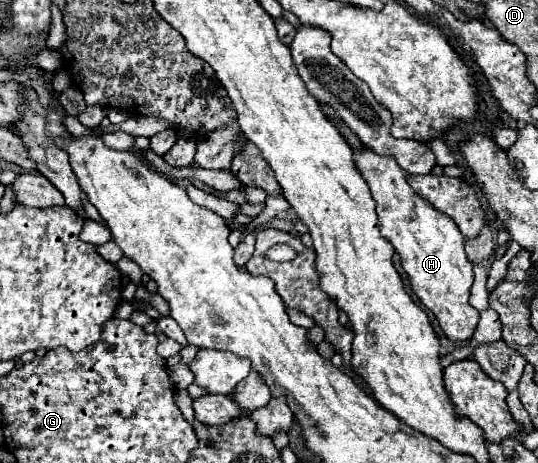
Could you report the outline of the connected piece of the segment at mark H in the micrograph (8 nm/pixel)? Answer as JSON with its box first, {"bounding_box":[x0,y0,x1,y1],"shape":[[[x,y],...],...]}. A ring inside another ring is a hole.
{"bounding_box":[354,147,478,341],"shape":[[[364,147],[354,153],[354,161],[370,185],[380,231],[400,255],[400,263],[410,279],[412,291],[420,303],[436,315],[442,333],[450,341],[472,339],[478,325],[478,311],[468,303],[470,287],[474,283],[474,265],[464,253],[464,237],[460,229],[448,215],[432,209],[424,199],[412,193],[412,187],[406,181],[408,173],[404,173],[392,157],[380,157]]]}

